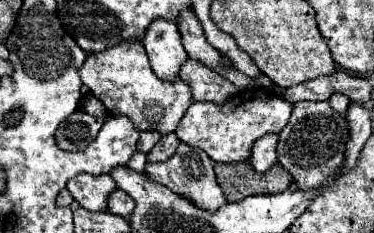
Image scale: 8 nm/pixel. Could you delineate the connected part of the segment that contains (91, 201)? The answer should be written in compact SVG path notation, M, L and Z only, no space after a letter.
M77 174L67 182L71 196L91 212L107 210L107 196L117 188L109 174Z

